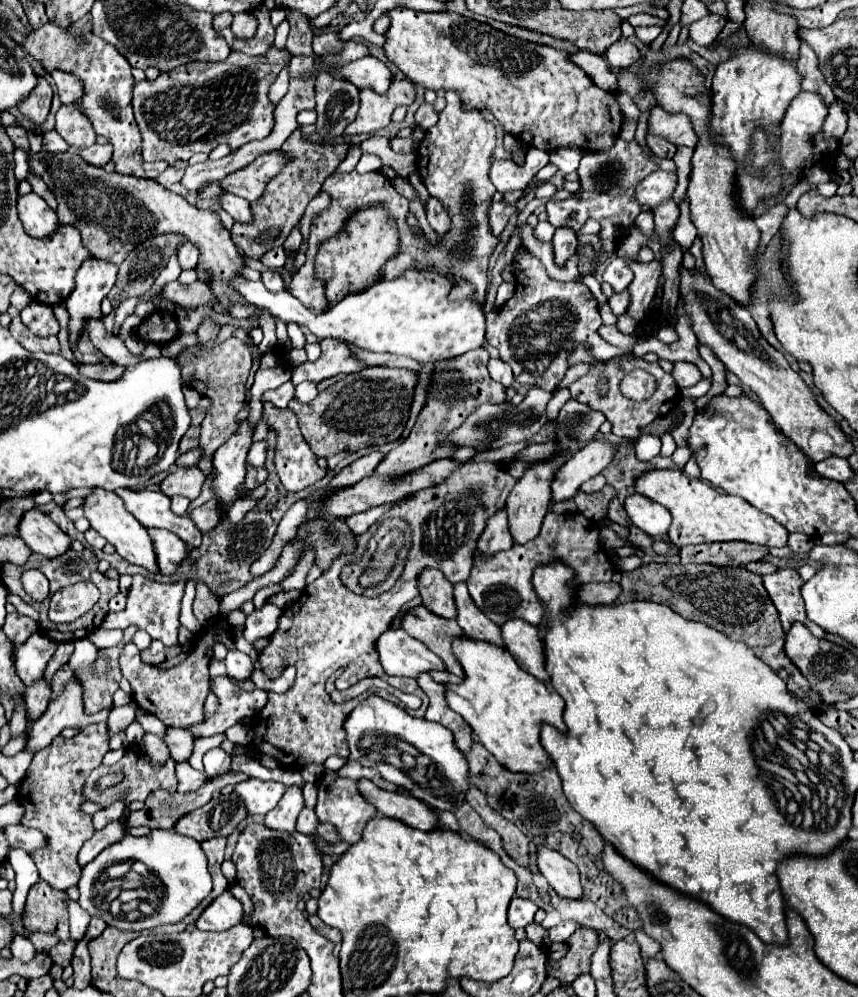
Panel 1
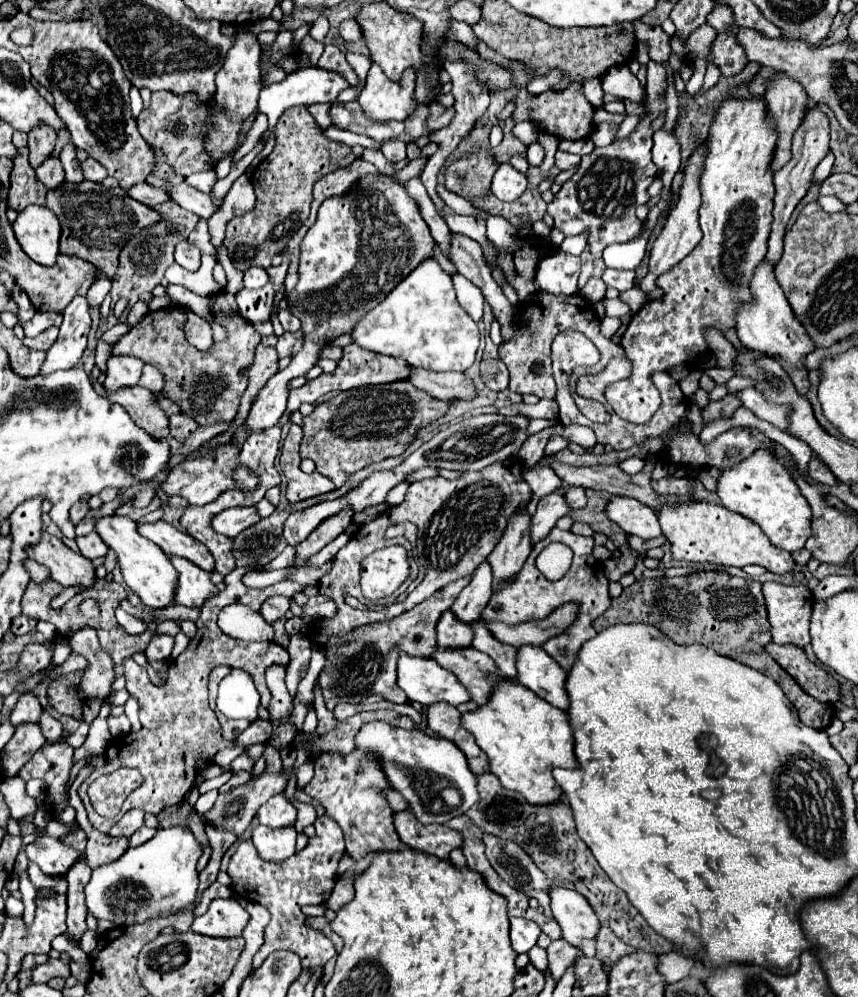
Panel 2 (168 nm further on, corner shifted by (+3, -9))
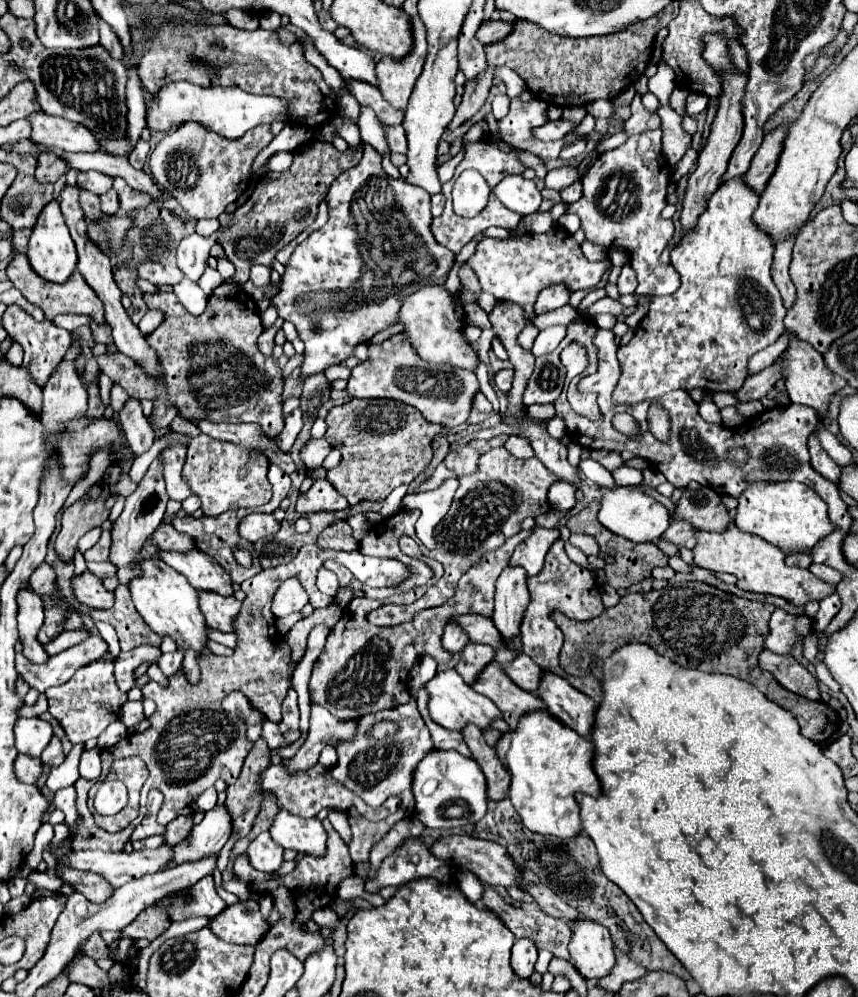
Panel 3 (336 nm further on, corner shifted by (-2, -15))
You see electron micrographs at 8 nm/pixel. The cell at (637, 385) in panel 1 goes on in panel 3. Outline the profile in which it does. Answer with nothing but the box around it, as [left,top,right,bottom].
[612,175,786,405]

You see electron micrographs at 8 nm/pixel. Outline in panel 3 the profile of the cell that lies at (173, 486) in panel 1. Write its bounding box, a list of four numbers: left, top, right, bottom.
[182,433,272,515]

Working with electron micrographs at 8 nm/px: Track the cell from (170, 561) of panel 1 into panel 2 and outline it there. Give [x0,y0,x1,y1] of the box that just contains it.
[171,557,219,609]

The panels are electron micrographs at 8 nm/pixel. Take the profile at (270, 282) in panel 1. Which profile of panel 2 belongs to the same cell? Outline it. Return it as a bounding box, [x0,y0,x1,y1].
[245,267,269,289]

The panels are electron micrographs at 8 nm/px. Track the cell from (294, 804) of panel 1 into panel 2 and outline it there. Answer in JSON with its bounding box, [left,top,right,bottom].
[253,825,295,861]

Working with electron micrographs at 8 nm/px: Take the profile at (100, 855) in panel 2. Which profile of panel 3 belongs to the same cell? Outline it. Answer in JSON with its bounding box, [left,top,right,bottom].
[58,871,114,903]

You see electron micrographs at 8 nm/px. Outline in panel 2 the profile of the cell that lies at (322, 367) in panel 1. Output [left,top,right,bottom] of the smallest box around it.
[287,345,411,413]

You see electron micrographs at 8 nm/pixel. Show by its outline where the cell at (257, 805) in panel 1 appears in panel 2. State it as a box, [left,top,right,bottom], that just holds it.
[257,793,297,829]

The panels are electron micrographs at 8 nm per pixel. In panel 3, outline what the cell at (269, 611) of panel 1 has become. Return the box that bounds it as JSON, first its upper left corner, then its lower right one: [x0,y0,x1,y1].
[272,579,308,617]

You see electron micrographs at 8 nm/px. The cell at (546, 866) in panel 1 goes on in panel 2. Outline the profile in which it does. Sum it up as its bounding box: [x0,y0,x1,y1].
[551,887,599,949]

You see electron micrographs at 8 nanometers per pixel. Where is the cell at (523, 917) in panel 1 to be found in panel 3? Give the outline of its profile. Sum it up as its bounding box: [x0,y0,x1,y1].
[512,937,538,979]

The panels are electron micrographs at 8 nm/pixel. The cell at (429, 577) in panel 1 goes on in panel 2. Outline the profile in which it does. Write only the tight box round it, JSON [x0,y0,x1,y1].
[437,613,473,649]

